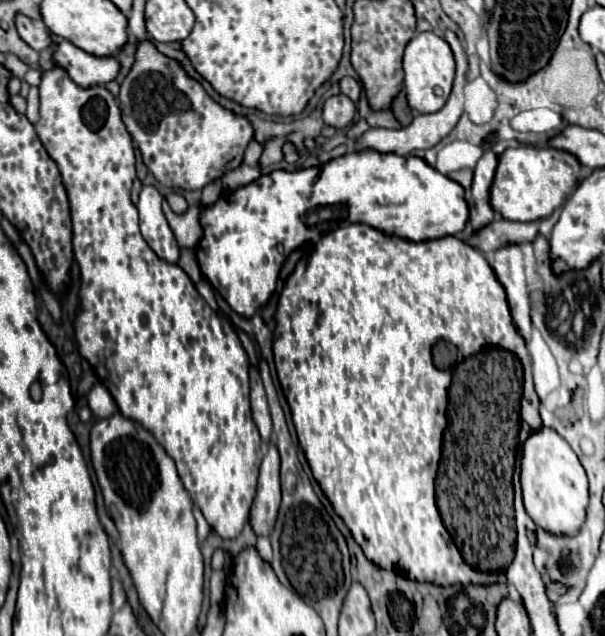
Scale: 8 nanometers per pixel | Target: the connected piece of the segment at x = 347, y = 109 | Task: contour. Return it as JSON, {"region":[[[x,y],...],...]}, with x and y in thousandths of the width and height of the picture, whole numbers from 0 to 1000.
{"region":[[[559,148],[536,160],[536,192],[552,201],[572,201],[582,195],[588,179],[588,164],[575,151]]]}

